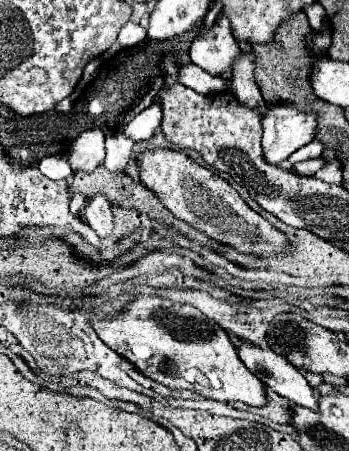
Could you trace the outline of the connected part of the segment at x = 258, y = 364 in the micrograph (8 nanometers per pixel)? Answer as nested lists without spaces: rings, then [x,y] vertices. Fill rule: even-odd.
[[[241,340],[237,352],[247,370],[253,372],[267,388],[275,390],[291,404],[305,406],[309,410],[319,408],[315,392],[305,376],[281,354],[275,354],[271,348],[257,348],[255,344],[249,344],[245,340]]]

